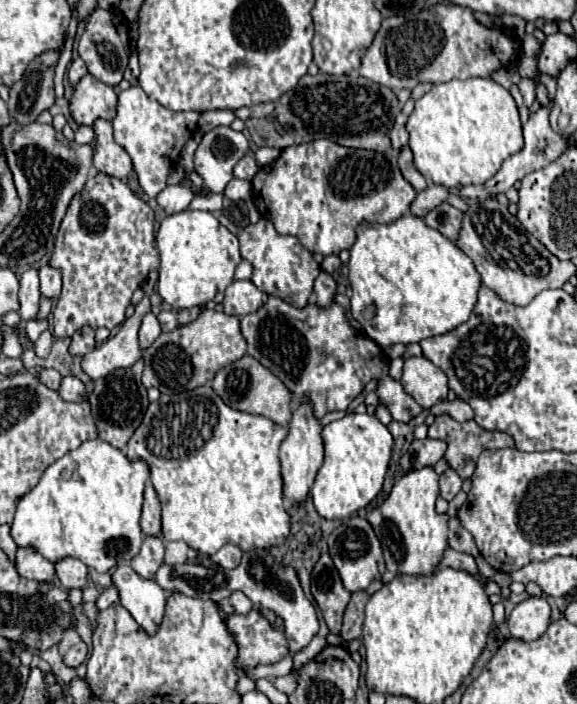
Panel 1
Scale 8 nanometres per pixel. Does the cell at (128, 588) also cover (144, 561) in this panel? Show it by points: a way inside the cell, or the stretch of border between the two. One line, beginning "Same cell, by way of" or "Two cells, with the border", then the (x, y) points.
Two cells, with the border (129, 564), (130, 567), (133, 568), (133, 570), (141, 578), (154, 579)

